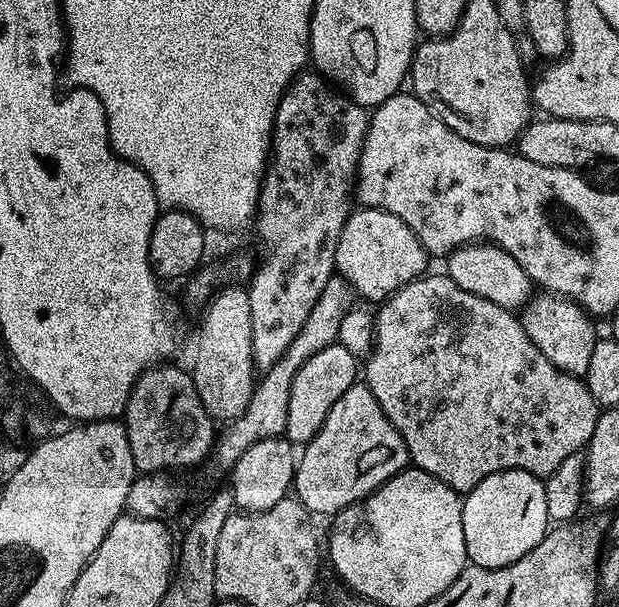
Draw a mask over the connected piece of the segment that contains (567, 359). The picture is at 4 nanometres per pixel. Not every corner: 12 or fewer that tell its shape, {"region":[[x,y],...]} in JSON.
{"region":[[535,294],[525,334],[557,370],[586,377],[596,321],[566,296]]}

